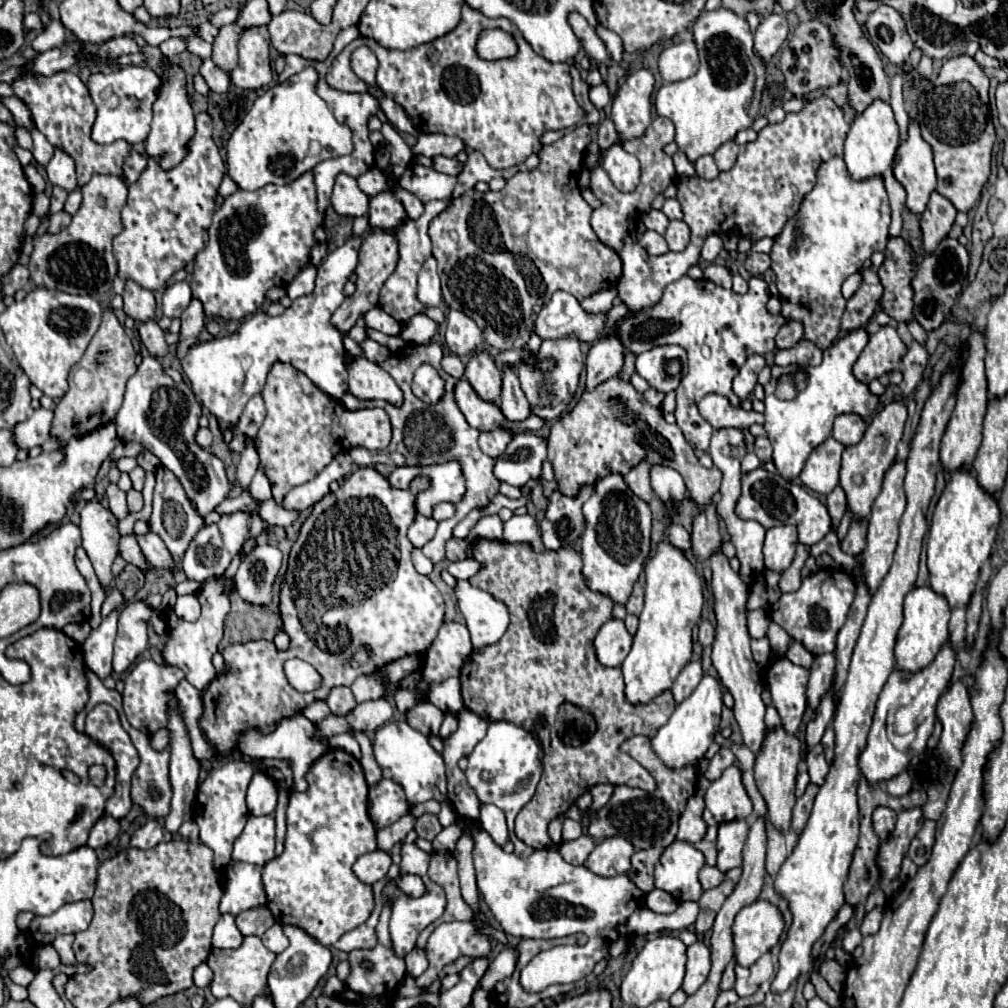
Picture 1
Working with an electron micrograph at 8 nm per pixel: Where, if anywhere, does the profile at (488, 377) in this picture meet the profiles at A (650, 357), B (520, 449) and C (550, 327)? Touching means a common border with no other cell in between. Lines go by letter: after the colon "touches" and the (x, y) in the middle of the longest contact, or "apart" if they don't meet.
A: apart
B: apart
C: apart

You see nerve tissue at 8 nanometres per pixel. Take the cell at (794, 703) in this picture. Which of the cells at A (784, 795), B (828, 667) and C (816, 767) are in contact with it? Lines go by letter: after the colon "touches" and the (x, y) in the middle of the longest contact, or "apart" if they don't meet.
A: touches (787, 730)
B: touches (806, 689)
C: apart

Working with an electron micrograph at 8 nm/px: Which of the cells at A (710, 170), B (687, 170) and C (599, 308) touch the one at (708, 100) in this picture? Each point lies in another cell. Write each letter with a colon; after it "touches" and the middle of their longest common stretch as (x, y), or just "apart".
A: touches (701, 156)
B: touches (686, 156)
C: apart

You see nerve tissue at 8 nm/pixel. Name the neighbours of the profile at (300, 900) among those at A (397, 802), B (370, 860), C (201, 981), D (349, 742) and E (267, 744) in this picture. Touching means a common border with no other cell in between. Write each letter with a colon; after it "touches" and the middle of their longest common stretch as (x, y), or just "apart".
A: touches (368, 810)
B: touches (356, 874)
C: apart
D: touches (345, 751)
E: touches (308, 772)

